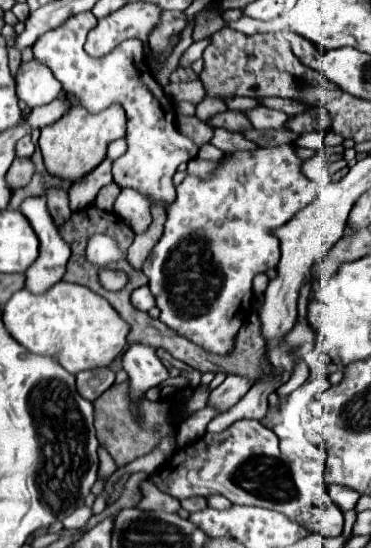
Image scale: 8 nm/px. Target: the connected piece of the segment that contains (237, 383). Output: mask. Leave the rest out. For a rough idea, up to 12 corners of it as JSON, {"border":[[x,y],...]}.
{"border":[[227,375],[207,405],[231,409],[249,391],[247,377]]}

